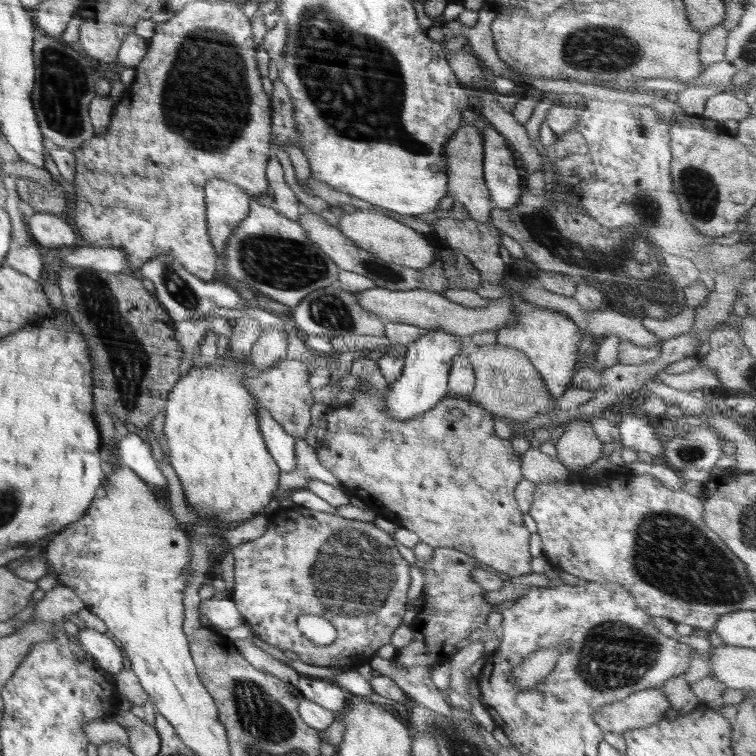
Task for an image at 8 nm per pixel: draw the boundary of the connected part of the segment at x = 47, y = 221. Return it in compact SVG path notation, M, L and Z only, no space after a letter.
M35 212L29 224L29 234L40 247L62 250L65 246L76 246L76 236L64 217Z

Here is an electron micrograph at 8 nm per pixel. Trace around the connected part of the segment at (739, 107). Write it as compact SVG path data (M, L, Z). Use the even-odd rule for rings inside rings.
M722 91L711 96L706 103L702 117L706 121L721 125L724 121L736 120L742 122L750 118L750 105L746 100L736 97L736 92Z

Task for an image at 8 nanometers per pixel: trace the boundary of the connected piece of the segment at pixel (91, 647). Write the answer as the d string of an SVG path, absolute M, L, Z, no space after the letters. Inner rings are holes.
M81 627L78 634L79 642L84 646L98 666L106 672L115 675L123 668L124 655L118 645L104 633L95 629Z

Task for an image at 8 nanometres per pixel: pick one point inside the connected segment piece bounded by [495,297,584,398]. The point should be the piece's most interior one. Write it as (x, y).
(549, 339)

